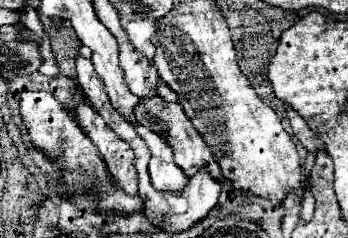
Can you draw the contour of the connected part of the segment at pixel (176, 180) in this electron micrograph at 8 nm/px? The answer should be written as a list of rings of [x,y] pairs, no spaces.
[[[136,126],[136,132],[146,142],[152,154],[150,164],[148,164],[152,186],[156,190],[168,190],[168,192],[182,190],[188,178],[184,176],[184,172],[180,172],[180,166],[174,162],[172,146],[164,142],[160,134],[148,130],[146,126]]]

